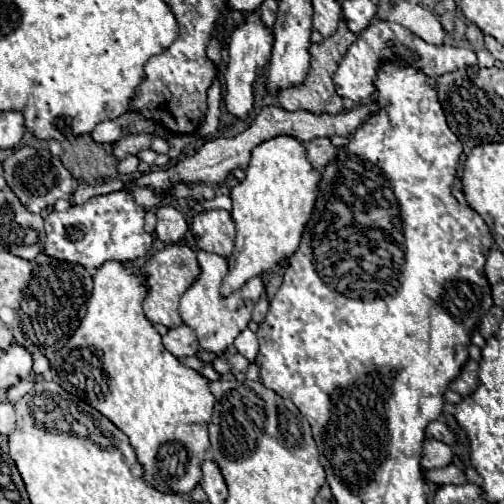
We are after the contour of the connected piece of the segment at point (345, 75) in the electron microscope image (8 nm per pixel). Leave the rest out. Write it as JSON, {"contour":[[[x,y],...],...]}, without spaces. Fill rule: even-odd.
{"contour":[[[373,19],[371,25],[365,31],[361,31],[357,41],[349,47],[343,61],[339,63],[339,69],[333,75],[337,93],[355,103],[369,99],[375,93],[377,69],[385,61],[395,61],[397,65],[415,67],[419,73],[425,73],[427,77],[439,77],[439,75],[457,71],[463,65],[475,65],[477,57],[471,49],[457,49],[457,47],[449,47],[449,45],[431,45],[397,23]]]}

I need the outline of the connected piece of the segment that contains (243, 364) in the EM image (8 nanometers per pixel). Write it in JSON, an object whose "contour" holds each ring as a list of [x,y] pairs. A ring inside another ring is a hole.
{"contour":[[[225,353],[225,355],[221,355],[221,357],[231,365],[231,371],[233,371],[233,373],[245,373],[247,367],[249,367],[249,361],[247,361],[241,353],[235,353],[235,355]]]}

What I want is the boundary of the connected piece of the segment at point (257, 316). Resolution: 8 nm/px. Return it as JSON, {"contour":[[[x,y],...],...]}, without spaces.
{"contour":[[[264,295],[259,299],[259,303],[255,305],[252,311],[252,320],[255,323],[260,324],[267,315],[269,309],[269,301],[267,301],[267,297]]]}

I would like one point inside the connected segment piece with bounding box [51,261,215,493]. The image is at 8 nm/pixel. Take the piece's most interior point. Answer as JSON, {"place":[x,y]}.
{"place":[164,408]}

